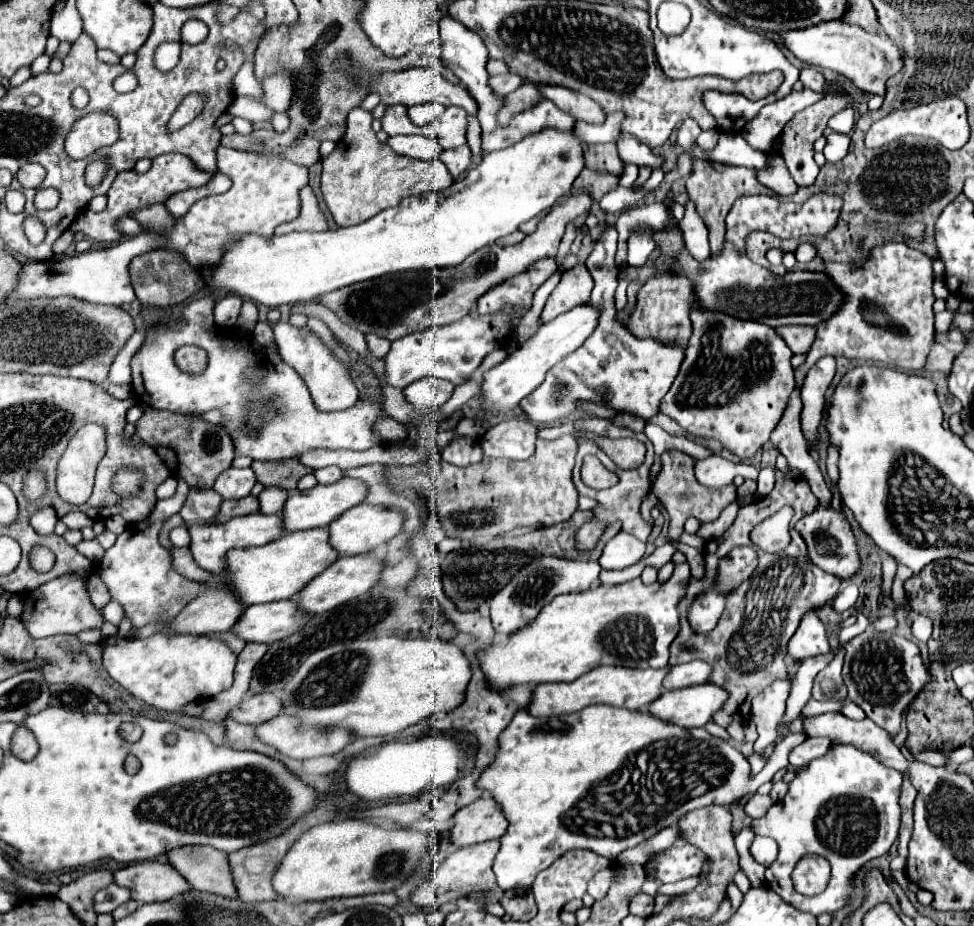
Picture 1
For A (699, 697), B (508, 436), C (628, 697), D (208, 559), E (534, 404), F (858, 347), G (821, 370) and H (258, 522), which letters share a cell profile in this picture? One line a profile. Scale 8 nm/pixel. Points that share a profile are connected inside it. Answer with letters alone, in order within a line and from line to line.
A
B
C
D H
E
F
G

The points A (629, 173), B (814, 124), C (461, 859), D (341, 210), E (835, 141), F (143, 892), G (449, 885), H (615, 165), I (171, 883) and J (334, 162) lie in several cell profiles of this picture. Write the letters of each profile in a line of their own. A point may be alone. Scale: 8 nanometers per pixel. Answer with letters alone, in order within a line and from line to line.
A
B
C G
D J
E
F I
H

